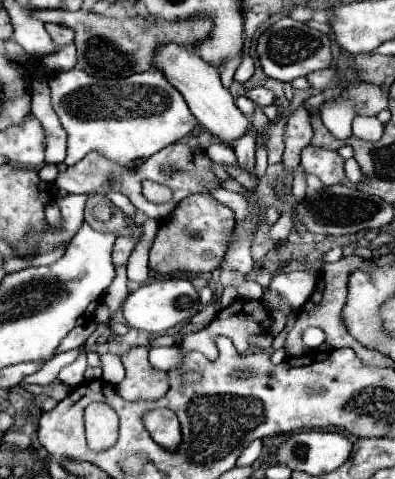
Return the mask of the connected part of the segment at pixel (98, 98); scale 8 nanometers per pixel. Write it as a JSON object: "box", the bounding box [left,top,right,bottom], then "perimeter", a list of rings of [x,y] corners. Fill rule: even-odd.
{"box":[49,67,207,166],"perimeter":[[[73,67],[71,71],[51,77],[49,87],[53,107],[71,139],[64,160],[67,166],[75,165],[93,149],[119,165],[131,165],[135,159],[149,159],[153,153],[177,143],[195,129],[207,131],[191,115],[181,93],[177,93],[159,71],[143,71],[119,79],[97,79]]]}

